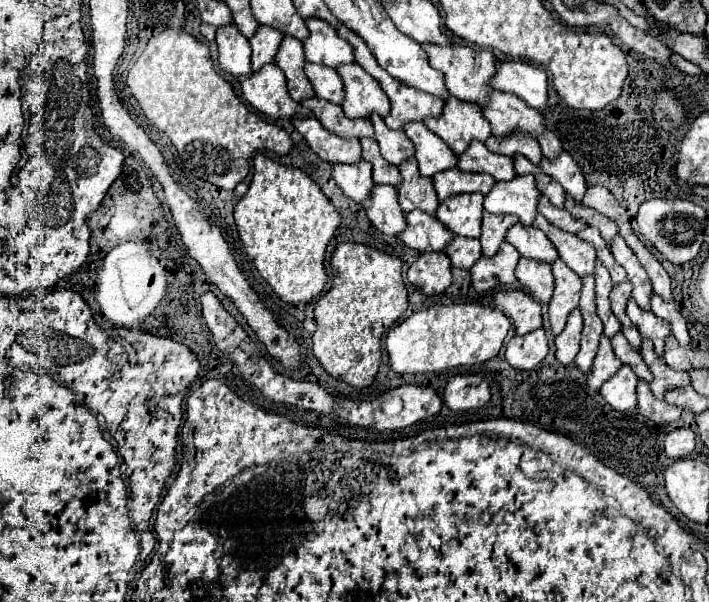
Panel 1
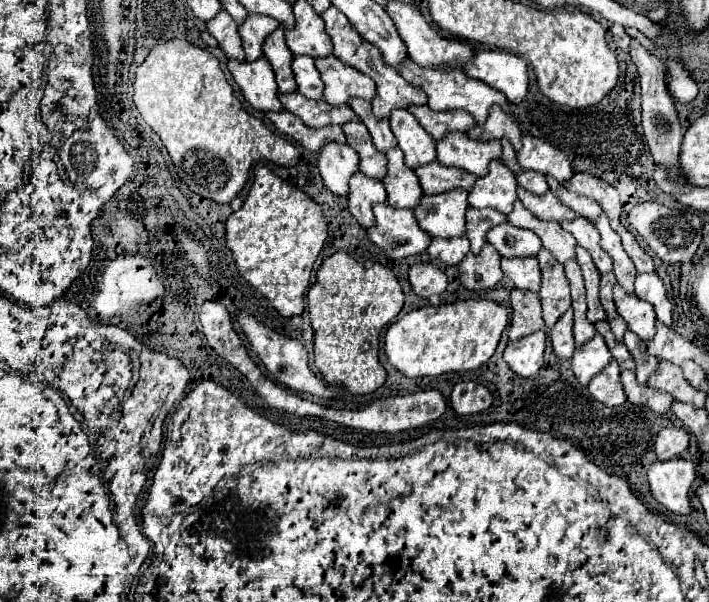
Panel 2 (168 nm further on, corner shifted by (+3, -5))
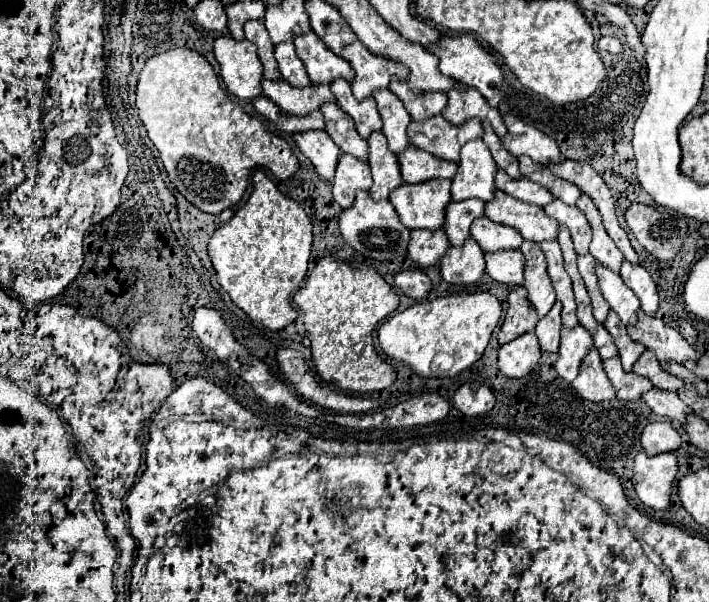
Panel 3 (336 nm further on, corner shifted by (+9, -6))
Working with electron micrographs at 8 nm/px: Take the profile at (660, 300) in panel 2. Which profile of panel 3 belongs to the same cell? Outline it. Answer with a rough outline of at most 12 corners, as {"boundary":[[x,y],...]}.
{"boundary":[[623,259],[619,275],[641,301],[655,315],[659,297],[651,275]]}

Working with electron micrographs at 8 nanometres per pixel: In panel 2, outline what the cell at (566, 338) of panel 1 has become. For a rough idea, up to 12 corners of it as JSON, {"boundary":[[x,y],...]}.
{"boundary":[[573,310],[549,330],[553,352],[571,360],[575,352]]}

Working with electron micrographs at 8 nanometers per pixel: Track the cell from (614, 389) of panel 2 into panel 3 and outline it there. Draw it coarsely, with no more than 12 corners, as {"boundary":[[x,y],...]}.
{"boundary":[[589,349],[571,385],[595,403],[615,399],[597,349]]}

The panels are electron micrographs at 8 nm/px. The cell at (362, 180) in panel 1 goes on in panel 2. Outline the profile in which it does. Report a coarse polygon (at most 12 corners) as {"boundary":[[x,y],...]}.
{"boundary":[[329,142],[317,154],[325,186],[347,196],[359,156]]}

